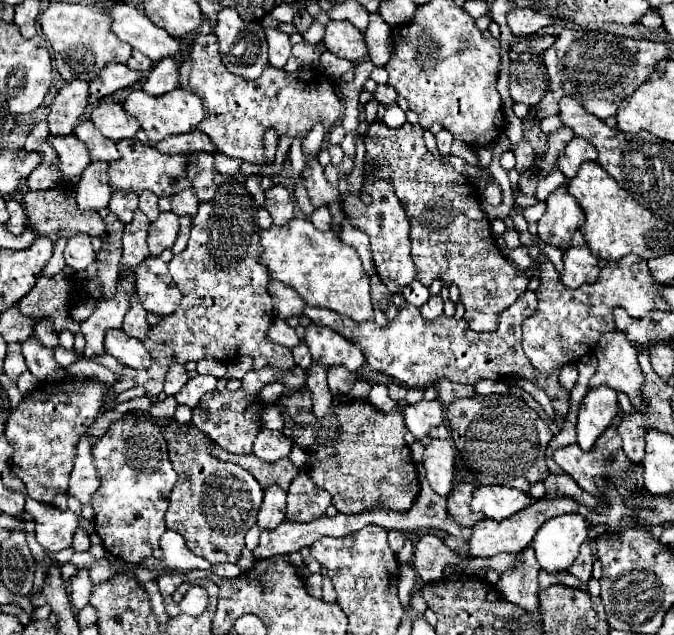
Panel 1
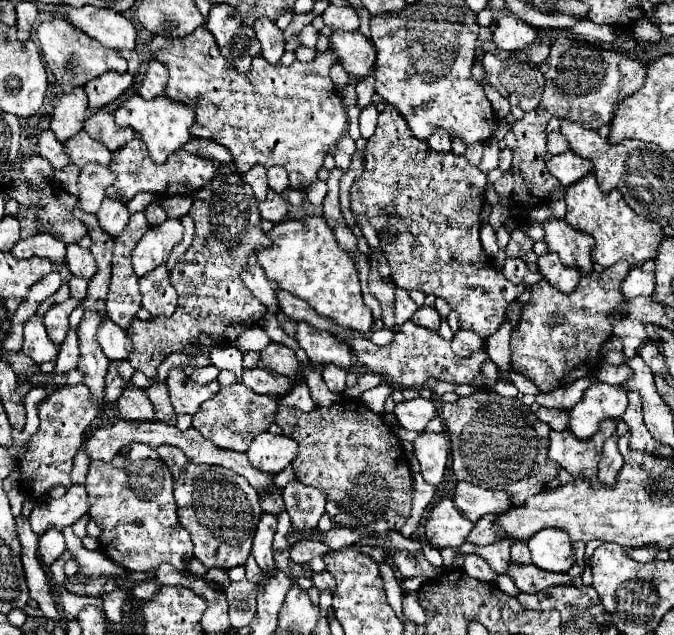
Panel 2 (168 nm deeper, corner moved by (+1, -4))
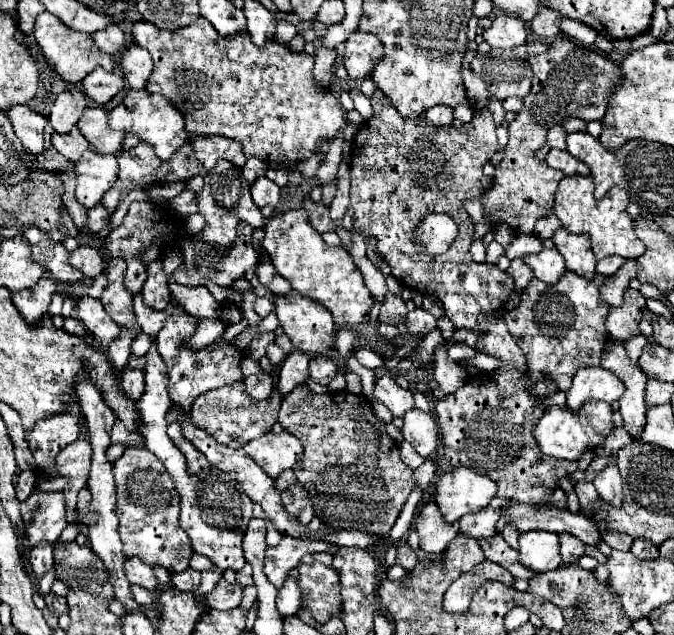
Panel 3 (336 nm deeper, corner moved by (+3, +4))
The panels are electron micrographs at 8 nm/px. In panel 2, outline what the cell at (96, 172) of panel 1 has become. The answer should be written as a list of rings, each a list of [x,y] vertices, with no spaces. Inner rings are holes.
[[[99,163],[85,165],[79,175],[79,207],[85,213],[97,213],[111,181],[115,181],[115,175],[109,167]]]

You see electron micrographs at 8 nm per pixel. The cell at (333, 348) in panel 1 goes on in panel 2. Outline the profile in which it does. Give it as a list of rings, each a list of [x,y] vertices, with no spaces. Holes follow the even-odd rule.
[[[299,323],[295,339],[305,349],[311,363],[315,363],[315,365],[333,363],[341,369],[351,367],[351,351],[347,349],[347,345],[343,341],[335,339],[335,335],[331,335],[331,333],[317,331],[307,323]]]

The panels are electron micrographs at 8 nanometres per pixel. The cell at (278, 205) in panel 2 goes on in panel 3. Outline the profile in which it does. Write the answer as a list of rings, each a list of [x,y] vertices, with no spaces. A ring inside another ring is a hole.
[[[259,177],[253,185],[251,185],[251,195],[253,195],[253,201],[259,205],[259,207],[265,207],[265,205],[271,205],[275,207],[281,199],[281,189],[267,177]]]

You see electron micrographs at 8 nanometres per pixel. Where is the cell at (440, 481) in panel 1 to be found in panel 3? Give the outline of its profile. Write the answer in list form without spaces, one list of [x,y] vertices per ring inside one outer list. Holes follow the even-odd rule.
[[[409,409],[409,413],[405,413],[401,433],[405,441],[409,441],[415,447],[415,451],[423,457],[429,457],[437,447],[439,427],[433,415],[421,409]]]

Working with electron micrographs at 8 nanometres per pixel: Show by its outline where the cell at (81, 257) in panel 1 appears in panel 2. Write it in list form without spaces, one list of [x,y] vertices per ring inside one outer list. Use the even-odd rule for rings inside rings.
[[[77,243],[67,245],[67,267],[69,267],[69,271],[73,275],[85,277],[85,279],[91,279],[95,275],[95,271],[97,271],[97,263],[91,257],[91,251],[83,249]]]

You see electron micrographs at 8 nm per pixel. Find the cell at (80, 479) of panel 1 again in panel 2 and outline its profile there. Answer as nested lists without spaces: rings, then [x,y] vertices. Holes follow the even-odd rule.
[[[75,483],[67,489],[67,493],[61,499],[47,497],[41,501],[41,505],[37,503],[31,511],[29,523],[31,523],[31,529],[35,531],[35,535],[41,535],[51,527],[65,529],[67,525],[73,525],[83,515],[87,515],[89,507],[91,507],[91,503],[89,503],[85,485]]]

